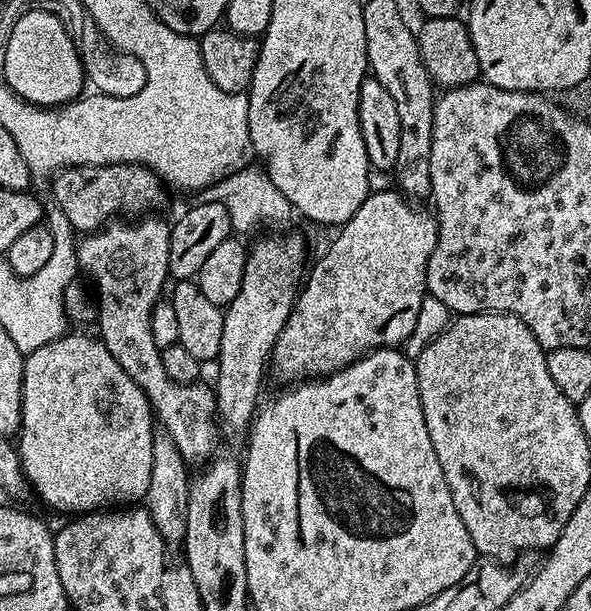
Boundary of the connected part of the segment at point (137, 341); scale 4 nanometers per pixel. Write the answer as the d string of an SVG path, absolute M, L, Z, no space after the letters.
M150 215L129 223L126 225L124 221L110 221L105 225L98 228L96 231L92 231L83 234L81 238L77 240L78 245L78 266L81 274L85 276L87 280L92 284L92 290L98 300L98 321L96 324L97 334L100 336L102 343L108 349L108 353L112 353L112 357L116 357L116 361L120 361L120 369L124 369L124 373L128 373L128 377L132 377L132 381L136 381L136 385L140 385L140 389L148 397L153 414L156 416L157 422L160 424L161 430L166 431L172 437L172 441L176 445L178 453L183 456L187 461L193 461L193 459L202 459L206 461L215 454L216 448L214 448L214 435L216 439L216 395L213 390L210 391L205 387L205 382L199 381L196 383L178 383L174 379L170 379L164 373L164 365L162 364L162 352L159 347L152 341L152 333L150 332L150 314L154 306L158 304L159 299L163 298L164 291L162 286L165 285L166 279L171 278L170 266L168 265L168 245L170 244L170 228L169 222L165 223L162 219L154 218L156 216Z

